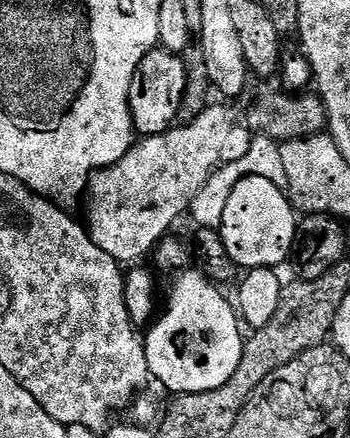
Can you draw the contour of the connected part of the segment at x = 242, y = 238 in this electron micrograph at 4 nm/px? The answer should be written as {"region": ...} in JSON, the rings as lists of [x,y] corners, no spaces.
{"region":[[[245,177],[232,189],[218,226],[225,251],[240,270],[279,267],[291,255],[297,232],[297,210],[282,188],[268,178]]]}

